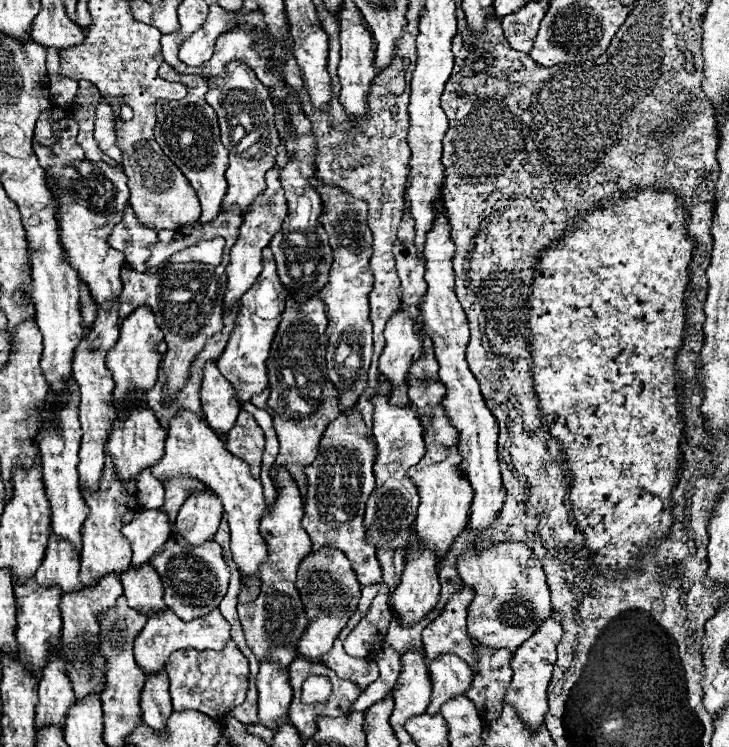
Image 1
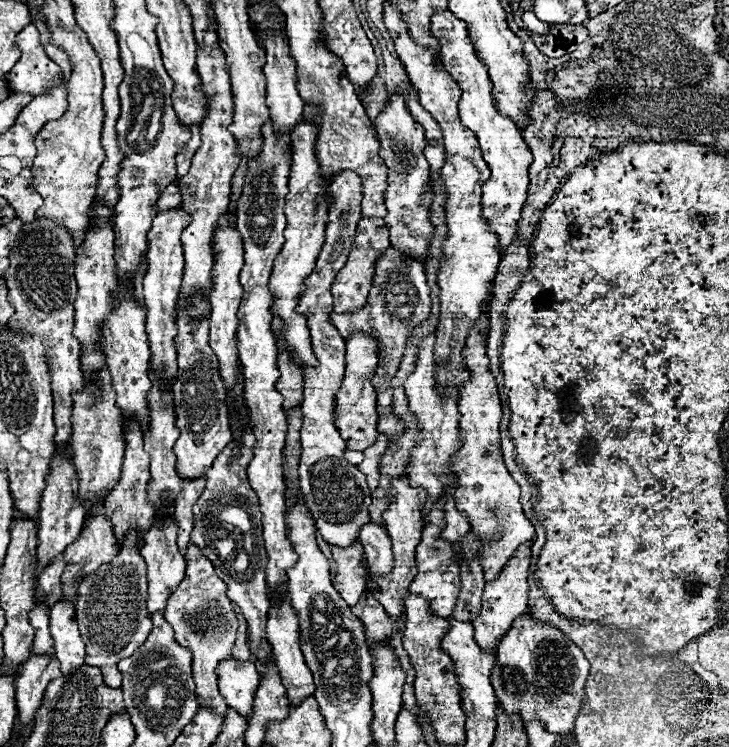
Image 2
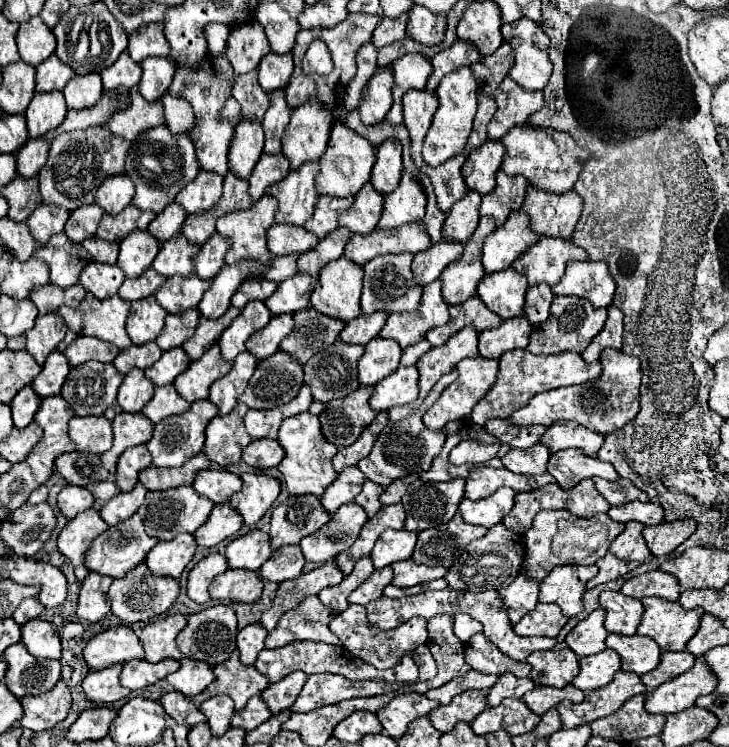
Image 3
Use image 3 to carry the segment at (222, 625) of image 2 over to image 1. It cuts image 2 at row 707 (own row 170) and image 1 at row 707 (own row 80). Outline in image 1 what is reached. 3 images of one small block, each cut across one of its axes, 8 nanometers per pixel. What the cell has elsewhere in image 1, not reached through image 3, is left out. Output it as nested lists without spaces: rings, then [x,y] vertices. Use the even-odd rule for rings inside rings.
[[[228,640],[224,650],[178,650],[168,658],[166,672],[170,676],[170,696],[176,712],[198,710],[210,718],[224,718],[232,708],[244,702],[248,692],[248,660],[238,646]]]

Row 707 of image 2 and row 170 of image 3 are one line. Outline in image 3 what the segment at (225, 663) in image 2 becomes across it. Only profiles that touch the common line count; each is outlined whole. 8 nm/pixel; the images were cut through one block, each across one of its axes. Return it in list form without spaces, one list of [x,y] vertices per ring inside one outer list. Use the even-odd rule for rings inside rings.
[[[242,120],[236,126],[236,134],[228,152],[228,168],[240,180],[248,180],[256,162],[262,156],[264,148],[264,132],[258,122]]]

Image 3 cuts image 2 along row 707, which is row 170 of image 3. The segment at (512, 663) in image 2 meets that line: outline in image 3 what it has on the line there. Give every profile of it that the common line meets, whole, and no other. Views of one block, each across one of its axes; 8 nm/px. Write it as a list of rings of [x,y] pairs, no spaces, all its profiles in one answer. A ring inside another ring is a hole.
[[[530,124],[516,126],[500,142],[506,148],[502,170],[508,176],[522,174],[530,182],[530,186],[536,186],[538,190],[548,190],[552,194],[564,194],[572,190],[584,162],[590,158],[590,154],[580,148],[570,134],[558,132],[554,128],[534,128]]]

